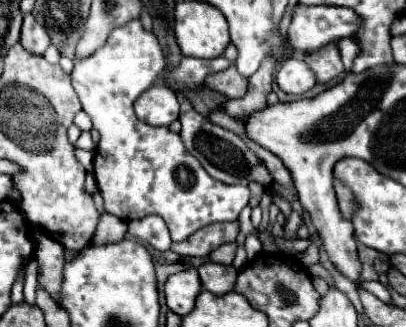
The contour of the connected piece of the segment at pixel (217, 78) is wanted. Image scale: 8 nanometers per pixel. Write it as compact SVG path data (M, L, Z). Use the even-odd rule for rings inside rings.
M230 66L224 72L210 74L206 78L206 86L210 90L216 90L216 92L228 96L228 98L242 98L246 94L248 80L238 70L234 70L234 68L236 66Z

